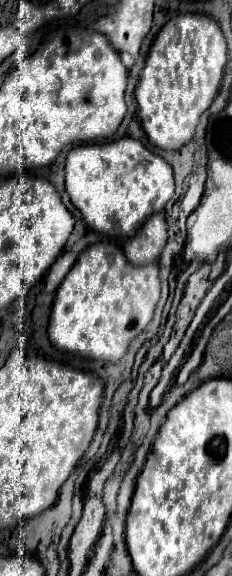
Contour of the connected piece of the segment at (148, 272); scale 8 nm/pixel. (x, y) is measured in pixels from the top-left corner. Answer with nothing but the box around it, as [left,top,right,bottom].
[49,242,161,362]

